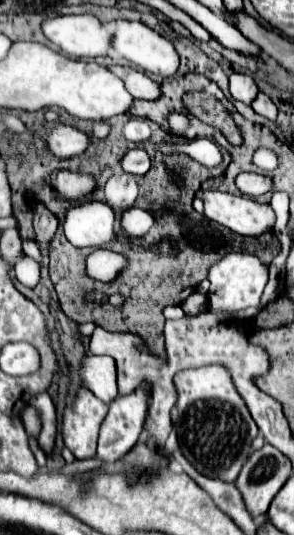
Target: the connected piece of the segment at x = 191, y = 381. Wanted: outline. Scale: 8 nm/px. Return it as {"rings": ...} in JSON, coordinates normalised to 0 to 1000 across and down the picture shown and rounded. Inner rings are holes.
{"rings":[[[741,682],[633,690],[599,697],[592,720],[605,735],[599,802],[626,854],[653,862],[680,888],[789,903],[857,847],[857,824],[878,813],[878,798],[823,742],[803,735],[782,697]]]}

